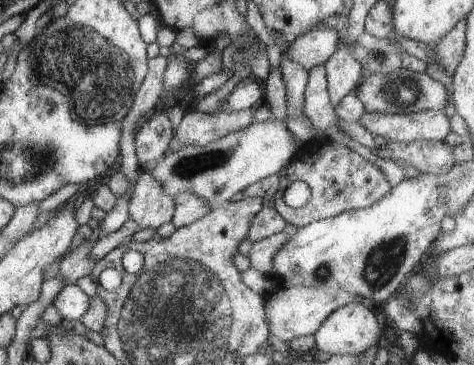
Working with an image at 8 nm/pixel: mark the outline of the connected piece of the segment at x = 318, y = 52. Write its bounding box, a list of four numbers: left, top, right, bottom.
[282,28,341,73]

